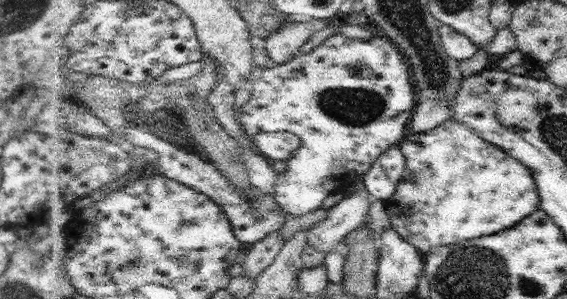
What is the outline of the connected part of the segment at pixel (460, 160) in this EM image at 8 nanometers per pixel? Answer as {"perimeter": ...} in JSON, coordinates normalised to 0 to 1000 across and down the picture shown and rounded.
{"perimeter":[[[804,395],[758,445],[720,448],[705,488],[720,525],[721,559],[700,652],[683,676],[684,709],[691,722],[693,763],[750,853],[765,829],[797,823],[811,803],[850,796],[882,776],[885,763],[899,763],[949,696],[949,635],[935,569]]]}

